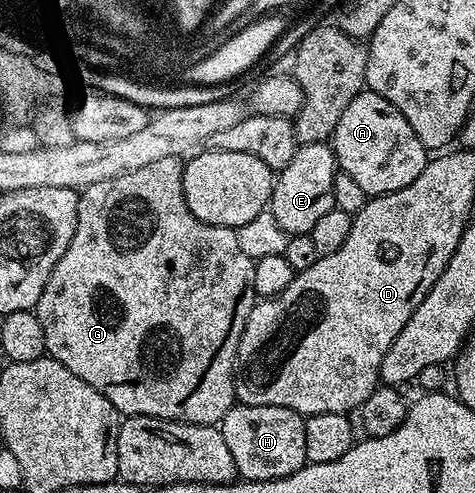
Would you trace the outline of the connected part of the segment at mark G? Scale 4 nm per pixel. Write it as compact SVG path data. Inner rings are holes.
M178 156L161 158L157 162L149 162L149 166L141 166L141 170L129 170L112 180L97 182L93 186L82 189L77 210L77 230L73 230L73 238L61 254L57 266L53 266L53 274L49 274L49 282L45 282L45 290L41 290L41 298L33 309L41 322L44 331L46 355L52 356L61 366L73 370L77 378L89 382L124 417L152 416L162 420L177 420L180 424L218 425L225 418L230 408L235 407L235 355L241 334L245 330L245 322L256 306L257 297L253 286L252 260L238 241L236 229L222 228L216 224L201 222L189 210L183 193L184 161Z

